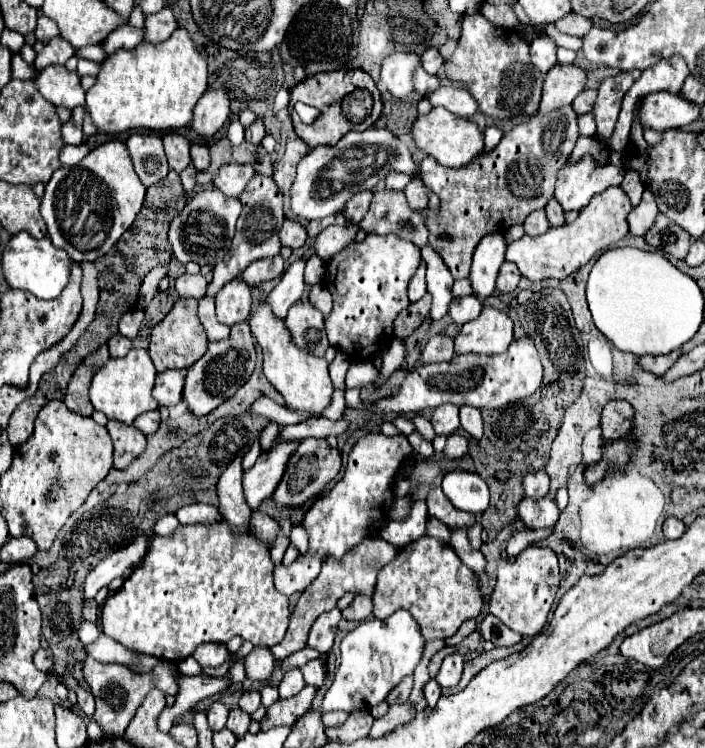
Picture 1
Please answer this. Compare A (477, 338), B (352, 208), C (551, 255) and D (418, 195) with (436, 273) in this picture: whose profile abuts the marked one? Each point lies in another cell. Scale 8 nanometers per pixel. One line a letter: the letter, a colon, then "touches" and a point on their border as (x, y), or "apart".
A: apart
B: apart
C: apart
D: apart

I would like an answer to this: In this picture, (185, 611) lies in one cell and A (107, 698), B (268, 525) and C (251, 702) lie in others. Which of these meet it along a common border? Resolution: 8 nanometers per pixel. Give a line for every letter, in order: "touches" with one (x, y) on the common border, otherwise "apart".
A: touches (169, 661)
B: touches (259, 541)
C: apart

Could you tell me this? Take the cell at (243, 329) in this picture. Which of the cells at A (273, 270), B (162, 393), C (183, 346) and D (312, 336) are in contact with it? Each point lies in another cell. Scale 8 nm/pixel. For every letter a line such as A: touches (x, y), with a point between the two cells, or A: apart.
A: apart
B: touches (183, 384)
C: touches (200, 357)
D: apart

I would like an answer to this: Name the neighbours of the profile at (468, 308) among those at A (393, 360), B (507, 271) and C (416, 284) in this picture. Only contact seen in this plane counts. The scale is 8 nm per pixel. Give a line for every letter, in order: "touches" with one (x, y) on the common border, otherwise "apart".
A: apart
B: apart
C: apart

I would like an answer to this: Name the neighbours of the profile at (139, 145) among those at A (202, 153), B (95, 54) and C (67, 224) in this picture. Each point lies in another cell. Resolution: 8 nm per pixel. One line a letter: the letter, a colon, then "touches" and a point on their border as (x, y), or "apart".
A: apart
B: apart
C: touches (133, 167)

